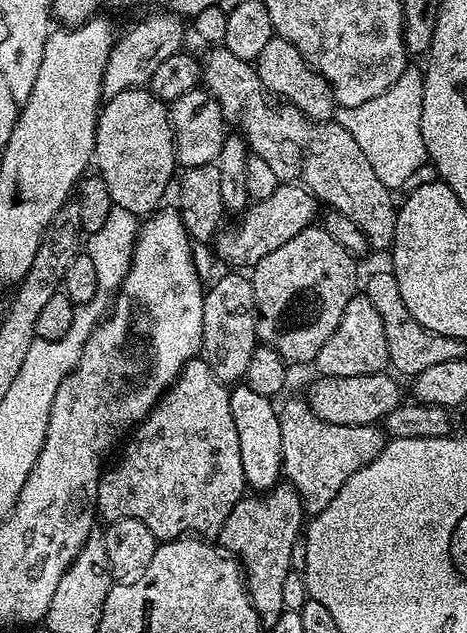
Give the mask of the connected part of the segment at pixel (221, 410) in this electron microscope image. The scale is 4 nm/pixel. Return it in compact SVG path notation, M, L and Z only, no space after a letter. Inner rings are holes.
M204 359L187 361L178 379L160 398L155 409L127 438L128 446L120 462L101 476L95 503L99 516L105 517L108 523L118 519L138 519L150 527L160 543L189 535L215 538L230 511L234 511L246 493L242 451L238 443L238 431L234 428L234 415L230 411L229 392L229 386L215 377Z

